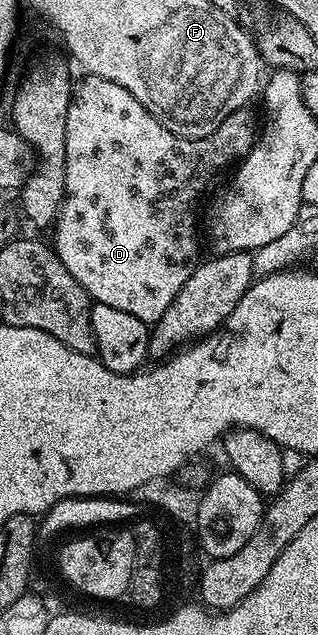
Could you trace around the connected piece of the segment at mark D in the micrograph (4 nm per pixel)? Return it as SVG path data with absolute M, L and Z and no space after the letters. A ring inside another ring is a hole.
M90 75L84 76L82 79L84 81L80 85L78 83L74 86L69 111L65 119L65 155L61 170L61 178L63 177L61 185L65 190L65 196L61 212L55 218L53 226L53 232L55 232L53 248L55 254L61 259L65 271L69 271L69 275L73 275L73 279L77 279L77 283L81 283L81 287L87 292L87 296L91 298L92 302L105 307L117 307L117 311L125 311L128 315L137 315L137 319L141 319L151 327L161 319L161 315L165 315L165 311L169 311L173 299L177 299L181 287L185 287L185 279L189 279L189 275L193 275L195 266L200 264L199 221L195 218L195 212L199 209L199 200L202 199L207 184L226 165L232 164L231 166L234 166L236 162L246 157L247 152L255 146L257 140L255 117L251 114L250 108L239 109L235 113L229 114L225 123L221 123L221 127L217 127L217 131L213 131L213 135L202 137L199 141L190 141L187 137L178 137L170 133L149 110L141 103L137 103L137 99L133 99L133 95L129 95L129 91L125 91L125 87L121 87L109 79Z

